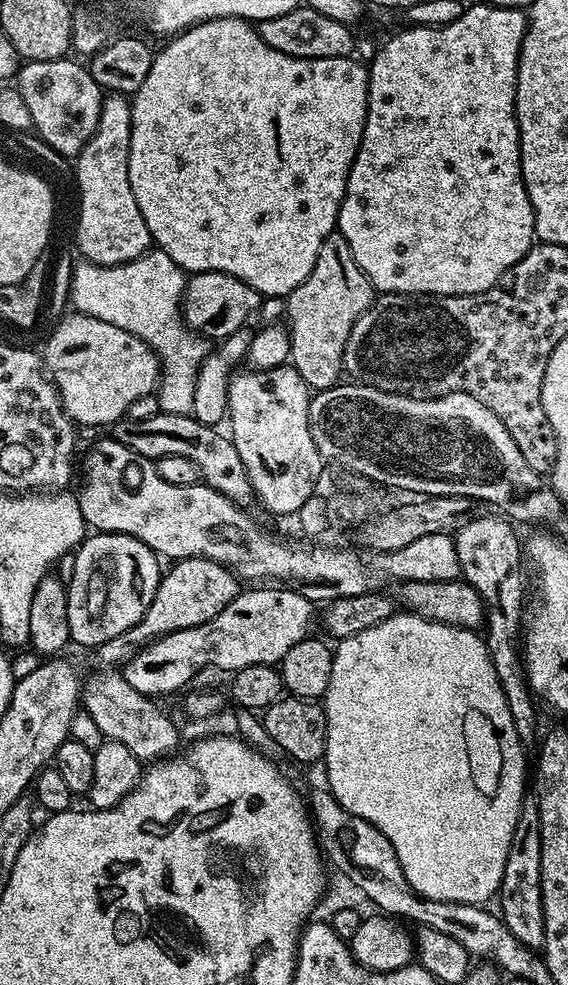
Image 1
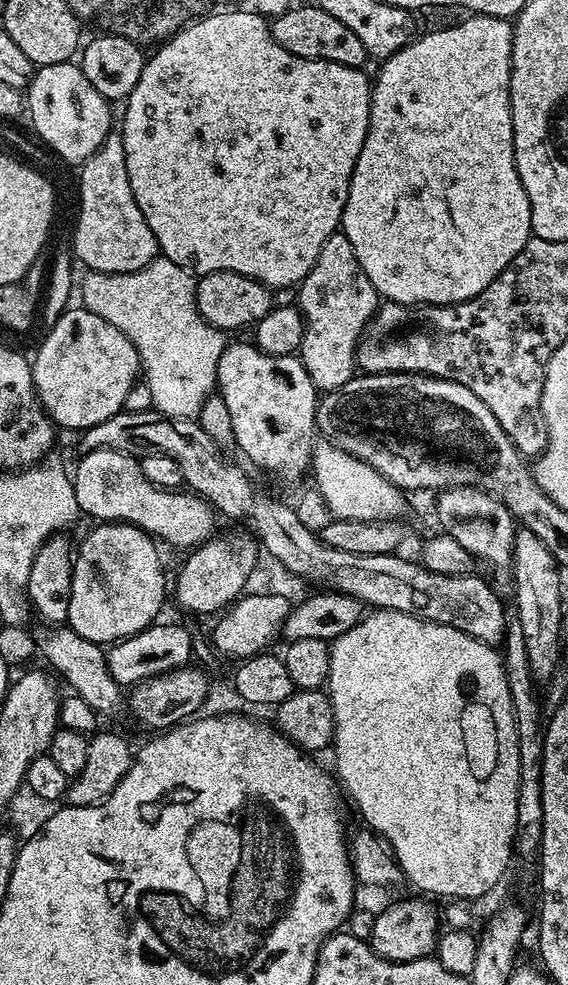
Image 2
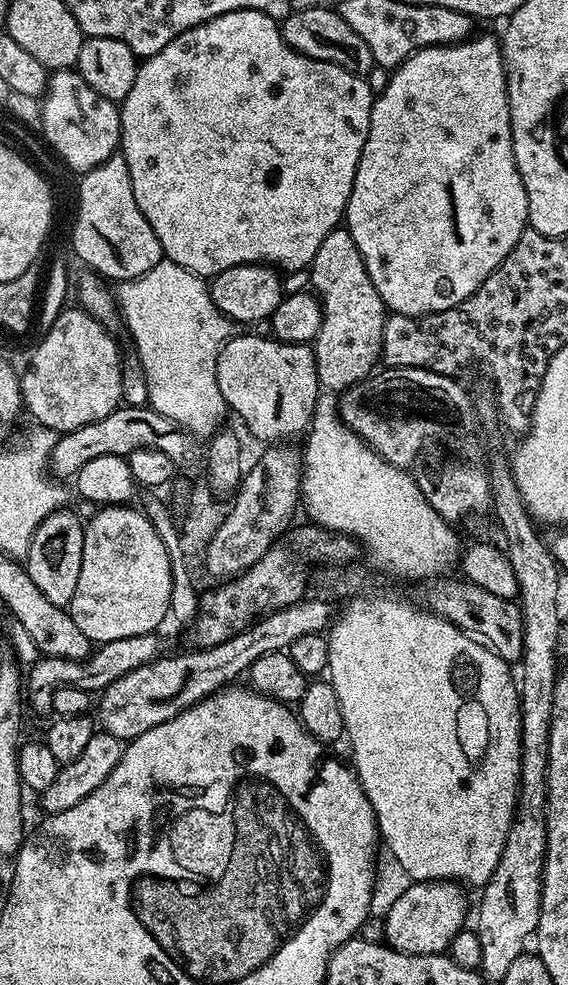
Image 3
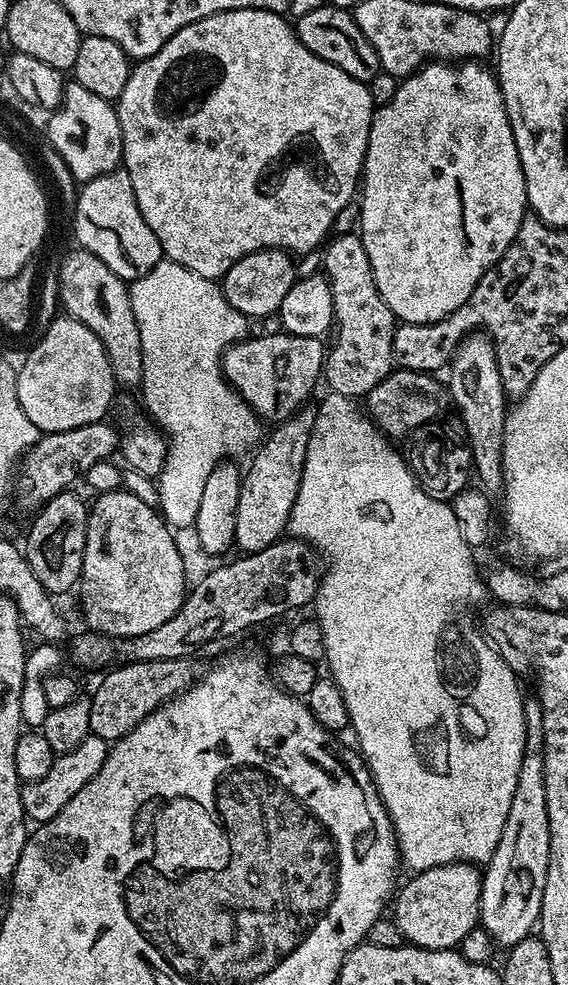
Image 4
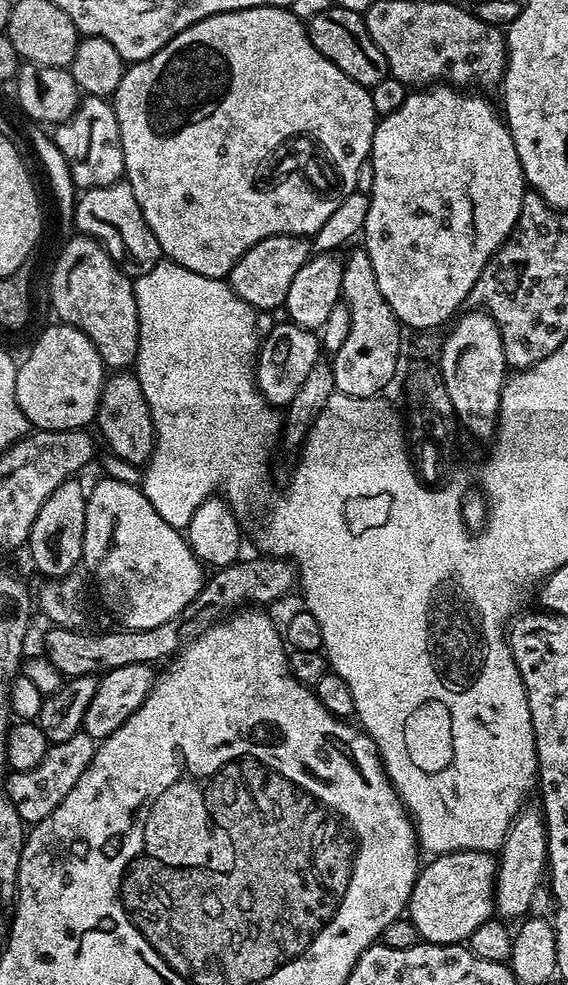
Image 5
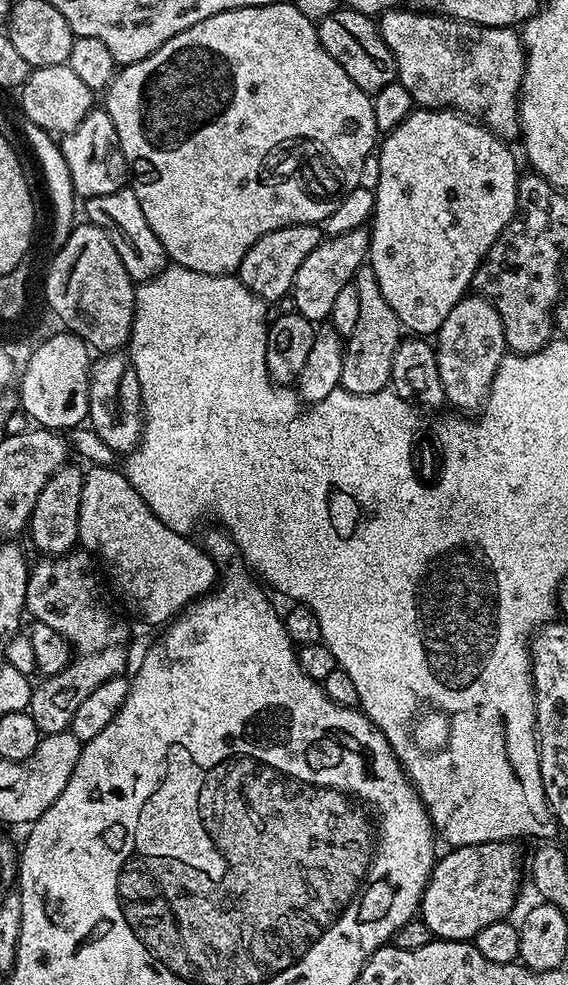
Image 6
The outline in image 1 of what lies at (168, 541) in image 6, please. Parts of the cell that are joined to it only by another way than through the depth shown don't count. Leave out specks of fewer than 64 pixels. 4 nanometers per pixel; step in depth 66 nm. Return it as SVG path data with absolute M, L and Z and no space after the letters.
M126 533L85 535L71 560L72 577L66 580L71 643L85 644L89 650L133 628L146 614L160 585L162 567L157 554Z

